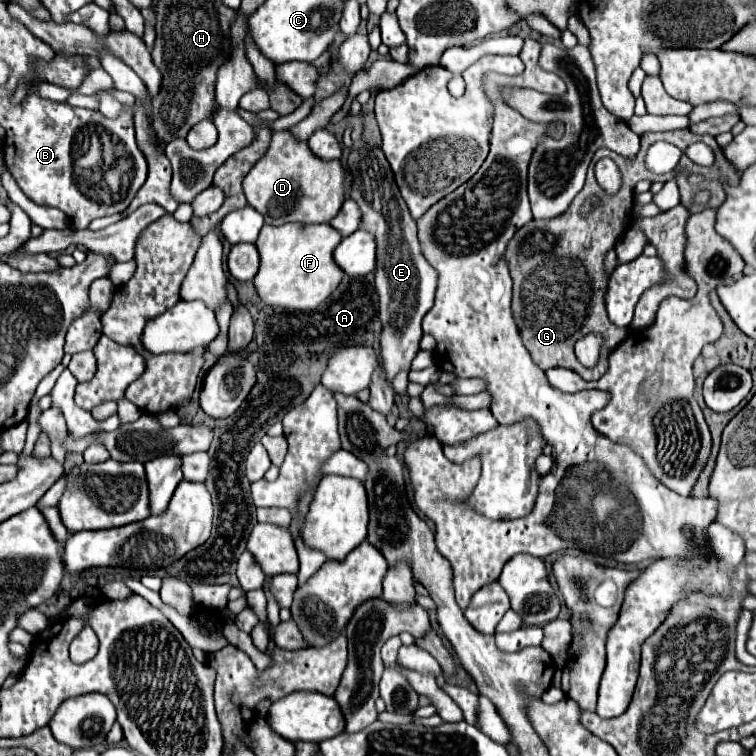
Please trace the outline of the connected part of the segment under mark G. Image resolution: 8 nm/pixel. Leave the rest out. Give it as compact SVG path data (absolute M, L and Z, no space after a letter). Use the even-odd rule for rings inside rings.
M675 129L675 131L641 135L641 149L633 157L633 161L631 159L623 161L619 155L613 155L605 147L597 149L593 163L589 167L589 173L587 173L587 183L585 183L583 191L579 191L579 195L573 199L569 209L559 217L539 219L539 221L533 219L527 225L523 225L513 235L513 239L509 241L509 247L507 247L507 253L505 253L505 259L509 263L509 271L511 271L511 277L513 277L513 317L515 317L515 323L519 327L519 333L521 333L525 347L529 349L533 361L541 369L565 367L565 369L579 373L585 381L595 381L595 379L605 375L605 371L607 371L605 361L609 359L611 351L627 337L627 329L615 327L613 323L609 323L609 317L607 317L605 295L607 295L607 287L609 287L609 275L605 271L603 261L605 261L605 255L615 247L615 243L619 241L619 237L625 233L625 229L629 225L631 197L633 197L635 185L643 179L663 181L663 179L657 179L657 175L649 173L645 169L645 161L643 161L649 145L655 143L655 141L669 141L669 143L677 145L681 151L685 151L687 145L691 145L695 141L703 141L703 143L711 145L711 149L715 151L715 165L709 167L709 169L697 167L699 171L693 171L693 163L689 161L687 155L683 155L679 169L677 169L679 173L673 173L673 177L671 177L671 179L677 181L681 193L687 195L687 185L689 185L687 175L689 173L703 173L705 181L701 185L697 185L697 187L689 185L689 195L687 195L689 207L695 207L695 195L699 191L711 193L707 207L719 207L725 201L727 195L725 195L723 187L717 183L717 179L727 177L727 183L731 183L733 187L737 187L739 181L741 181L741 173L723 155L723 149L717 145L715 137L713 135L695 135L691 129ZM603 157L611 157L625 177L623 189L615 197L605 195L605 191L597 185L595 175L593 175L595 161L599 161ZM589 197L597 197L599 205L593 211L589 211L587 215L583 215L581 207ZM589 219L595 219L595 221L589 221ZM589 331L599 331L599 333L605 335L601 359L599 359L597 367L593 367L593 369L579 365L579 361L573 353L575 341Z

